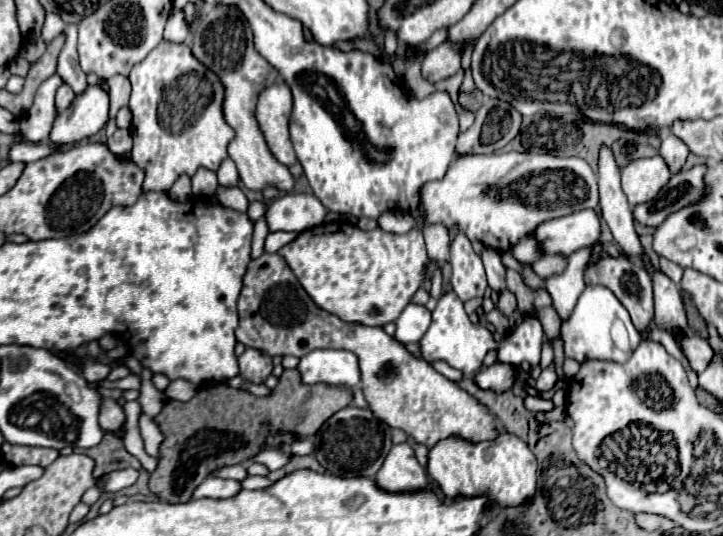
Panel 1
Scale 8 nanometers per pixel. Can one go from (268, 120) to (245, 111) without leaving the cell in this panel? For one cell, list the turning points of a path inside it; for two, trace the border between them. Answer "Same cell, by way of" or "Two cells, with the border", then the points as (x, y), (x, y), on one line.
Two cells, with the border (279, 79), (274, 85), (271, 85), (271, 87), (259, 95), (256, 104), (256, 118), (271, 153), (279, 163), (283, 163), (283, 165), (289, 168)

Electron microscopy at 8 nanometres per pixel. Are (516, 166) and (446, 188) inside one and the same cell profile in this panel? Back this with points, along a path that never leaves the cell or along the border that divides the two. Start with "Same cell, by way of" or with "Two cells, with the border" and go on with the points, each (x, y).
Same cell, by way of (513, 173), (491, 178)

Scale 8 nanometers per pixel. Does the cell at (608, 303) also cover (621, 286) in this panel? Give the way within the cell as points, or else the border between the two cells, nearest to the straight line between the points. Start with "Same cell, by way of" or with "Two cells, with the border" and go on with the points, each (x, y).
Two cells, with the border (586, 286), (600, 285), (612, 291), (615, 297), (627, 308), (631, 321), (639, 331), (646, 333), (653, 325)

